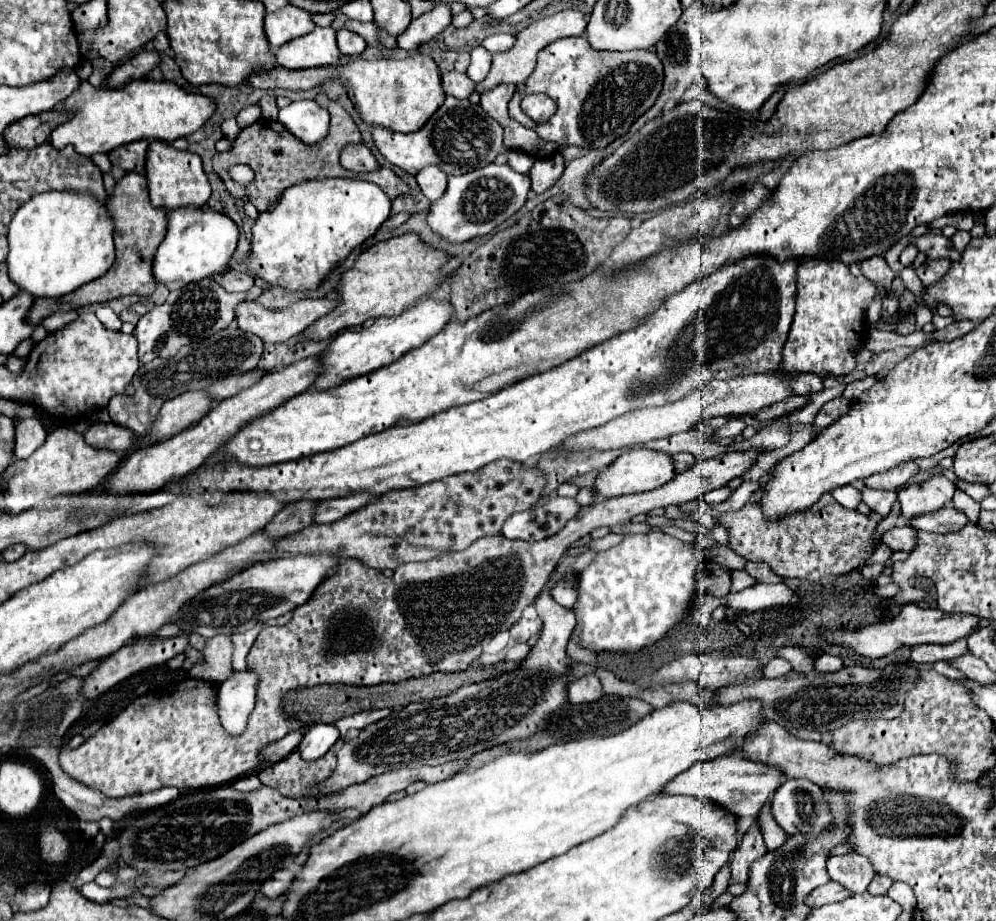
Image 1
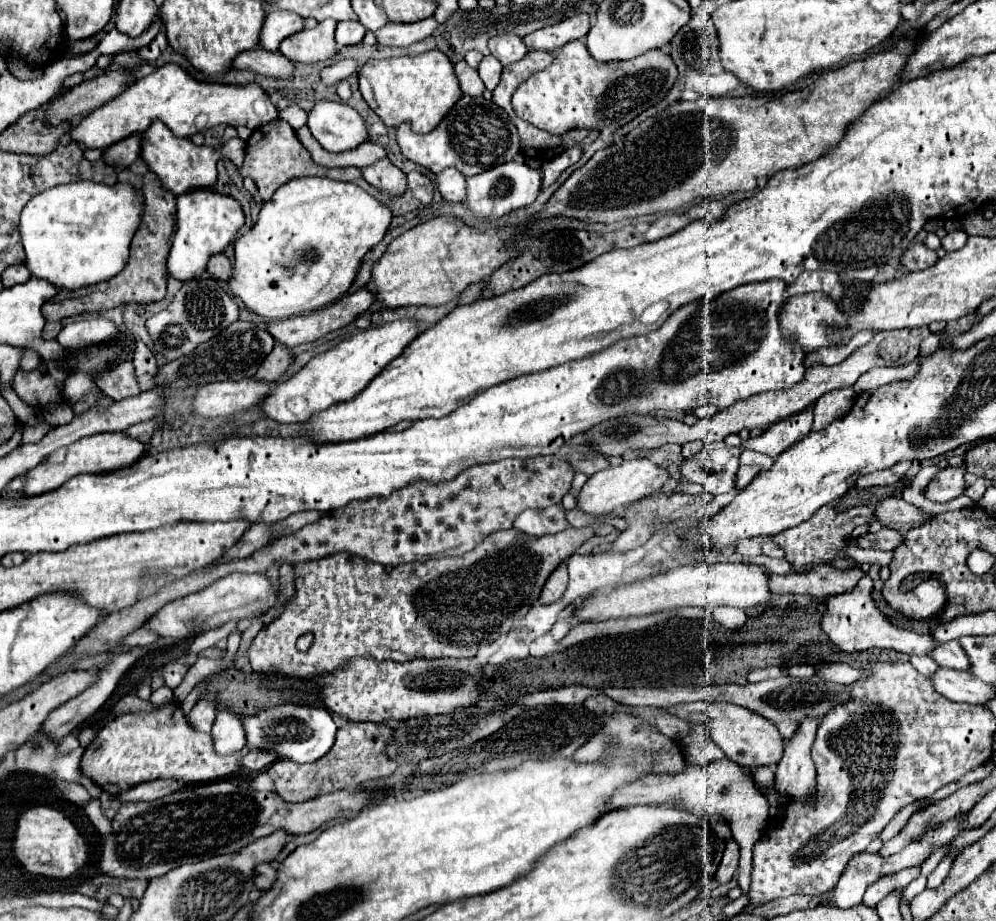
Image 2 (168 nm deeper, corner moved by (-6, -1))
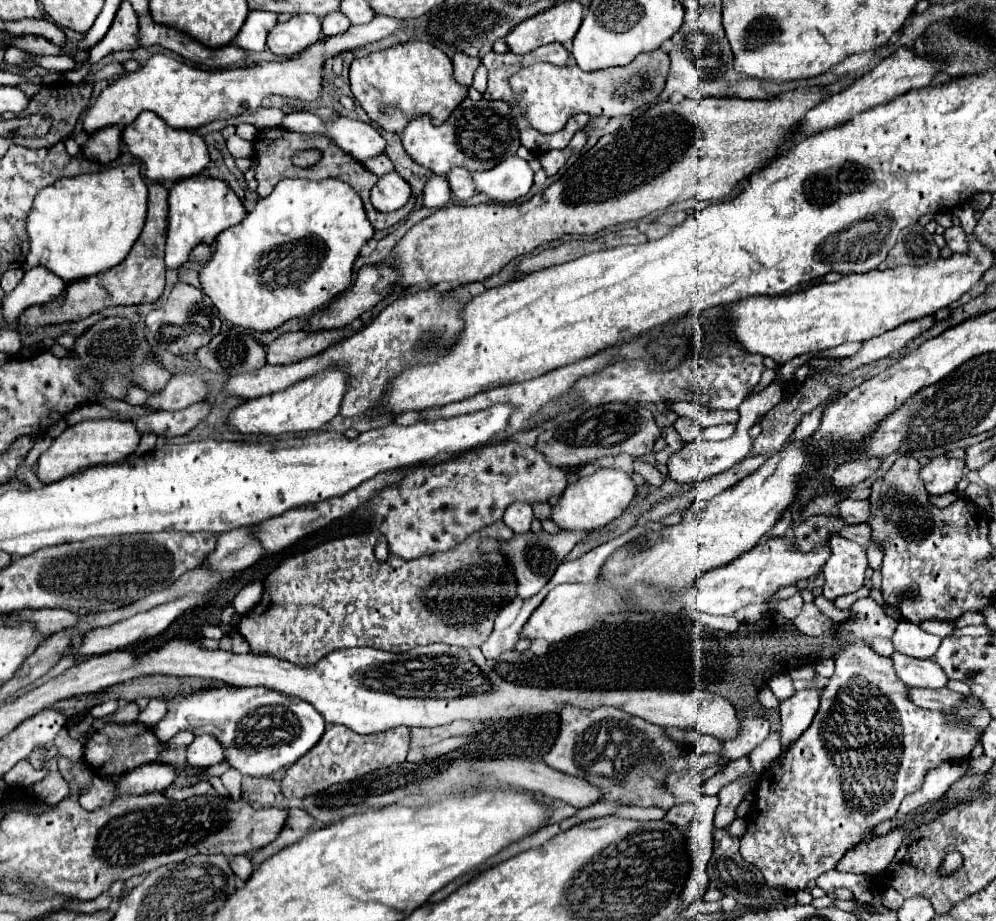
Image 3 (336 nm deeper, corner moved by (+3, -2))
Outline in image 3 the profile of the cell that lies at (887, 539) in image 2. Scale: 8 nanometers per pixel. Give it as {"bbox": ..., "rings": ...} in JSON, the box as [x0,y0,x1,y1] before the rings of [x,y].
{"bbox":[838,524,872,546],"rings":[[[852,524],[852,526],[844,526],[838,534],[844,536],[844,538],[848,538],[848,540],[854,540],[854,542],[858,542],[862,546],[868,546],[870,532],[872,530],[870,530],[868,524]]]}

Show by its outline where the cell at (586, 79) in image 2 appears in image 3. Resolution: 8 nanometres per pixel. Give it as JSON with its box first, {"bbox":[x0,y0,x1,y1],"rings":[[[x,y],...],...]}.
{"bbox":[510,50,670,134],"rings":[[[652,50],[636,56],[628,66],[604,68],[594,72],[584,72],[578,66],[554,66],[554,64],[534,64],[522,68],[510,78],[510,86],[516,94],[516,100],[530,120],[532,128],[544,134],[558,132],[570,116],[588,112],[590,116],[628,116],[636,108],[650,104],[664,90],[666,76],[670,72],[670,58],[662,50]]]}

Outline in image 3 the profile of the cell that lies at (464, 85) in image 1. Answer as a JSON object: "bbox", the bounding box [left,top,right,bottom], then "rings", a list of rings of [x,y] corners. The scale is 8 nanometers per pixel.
{"bbox":[452,52,480,86],"rings":[[[458,52],[458,54],[454,54],[452,64],[454,64],[456,80],[460,84],[464,84],[464,86],[470,86],[472,84],[472,76],[474,76],[476,68],[480,66],[480,58],[470,58],[464,52]]]}

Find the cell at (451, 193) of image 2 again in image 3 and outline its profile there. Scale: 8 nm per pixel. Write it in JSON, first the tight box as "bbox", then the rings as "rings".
{"bbox":[448,168,476,202],"rings":[[[452,168],[448,172],[448,182],[450,182],[454,198],[460,200],[460,202],[464,202],[464,200],[468,200],[470,196],[476,194],[476,188],[474,188],[474,182],[472,182],[472,174],[466,168]]]}

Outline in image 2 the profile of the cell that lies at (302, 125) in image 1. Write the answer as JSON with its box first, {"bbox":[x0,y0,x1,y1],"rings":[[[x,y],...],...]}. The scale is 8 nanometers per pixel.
{"bbox":[307,101,367,153],"rings":[[[317,101],[307,113],[307,127],[319,145],[341,153],[367,141],[367,129],[361,115],[347,103]]]}

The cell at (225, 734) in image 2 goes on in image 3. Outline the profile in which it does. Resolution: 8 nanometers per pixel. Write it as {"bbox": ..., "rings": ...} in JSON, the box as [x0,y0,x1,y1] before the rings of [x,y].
{"bbox":[186,736,224,770],"rings":[[[200,736],[186,750],[186,762],[194,770],[206,770],[224,760],[222,744],[214,736]]]}

